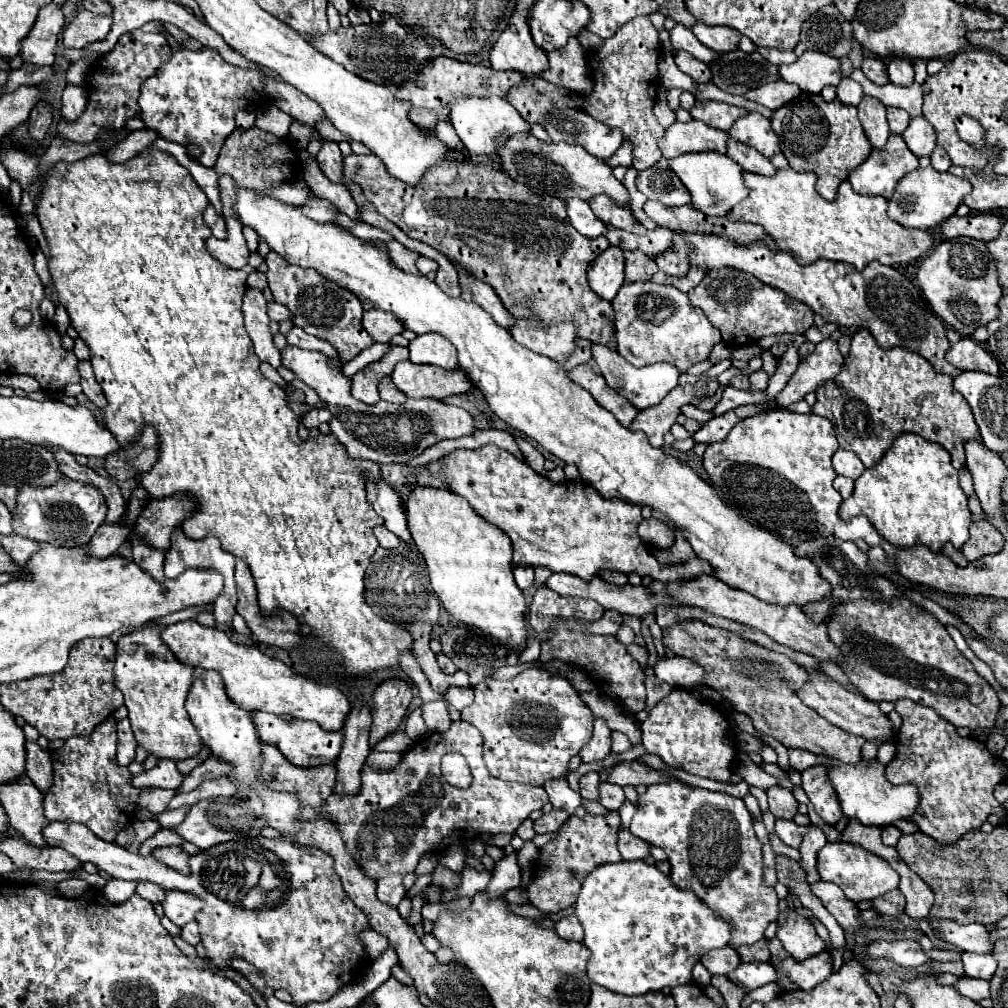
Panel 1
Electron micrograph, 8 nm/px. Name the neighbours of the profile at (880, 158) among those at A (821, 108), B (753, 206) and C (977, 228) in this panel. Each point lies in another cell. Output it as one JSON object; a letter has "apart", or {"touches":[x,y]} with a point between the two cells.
{"A":{"touches":[860,163]},"B":{"touches":[864,194]},"C":"apart"}

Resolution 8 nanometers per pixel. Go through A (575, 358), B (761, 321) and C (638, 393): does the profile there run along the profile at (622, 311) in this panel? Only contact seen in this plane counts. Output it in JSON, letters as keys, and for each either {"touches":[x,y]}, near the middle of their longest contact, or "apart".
{"A":"apart","B":{"touches":[705,316]},"C":{"touches":[647,364]}}

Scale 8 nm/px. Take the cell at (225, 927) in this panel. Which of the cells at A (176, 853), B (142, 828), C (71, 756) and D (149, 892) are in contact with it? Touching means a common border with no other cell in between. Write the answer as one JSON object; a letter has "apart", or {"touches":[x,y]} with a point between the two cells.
{"A":{"touches":[171,868]},"B":{"touches":[129,850]},"C":{"touches":[86,826]},"D":{"touches":[153,882]}}

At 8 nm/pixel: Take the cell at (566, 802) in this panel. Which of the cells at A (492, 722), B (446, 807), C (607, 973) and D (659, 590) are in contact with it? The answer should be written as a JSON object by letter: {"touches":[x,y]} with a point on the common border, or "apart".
{"A":{"touches":[553,778]},"B":{"touches":[546,793]},"C":"apart","D":"apart"}

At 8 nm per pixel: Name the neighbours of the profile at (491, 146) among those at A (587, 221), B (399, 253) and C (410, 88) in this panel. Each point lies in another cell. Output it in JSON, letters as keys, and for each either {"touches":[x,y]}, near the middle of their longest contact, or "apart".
{"A":"apart","B":"apart","C":{"touches":[469,97]}}

